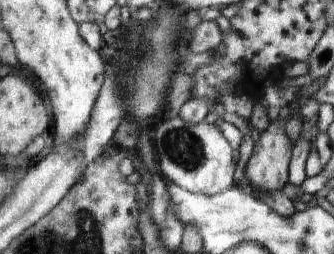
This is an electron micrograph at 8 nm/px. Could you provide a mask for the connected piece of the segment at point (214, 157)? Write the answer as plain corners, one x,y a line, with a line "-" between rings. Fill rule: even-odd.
181,115
165,120
156,130
154,152
158,167
169,181
177,183
194,193
218,195
229,190
234,184
236,162
233,161
231,142
217,125
191,124

